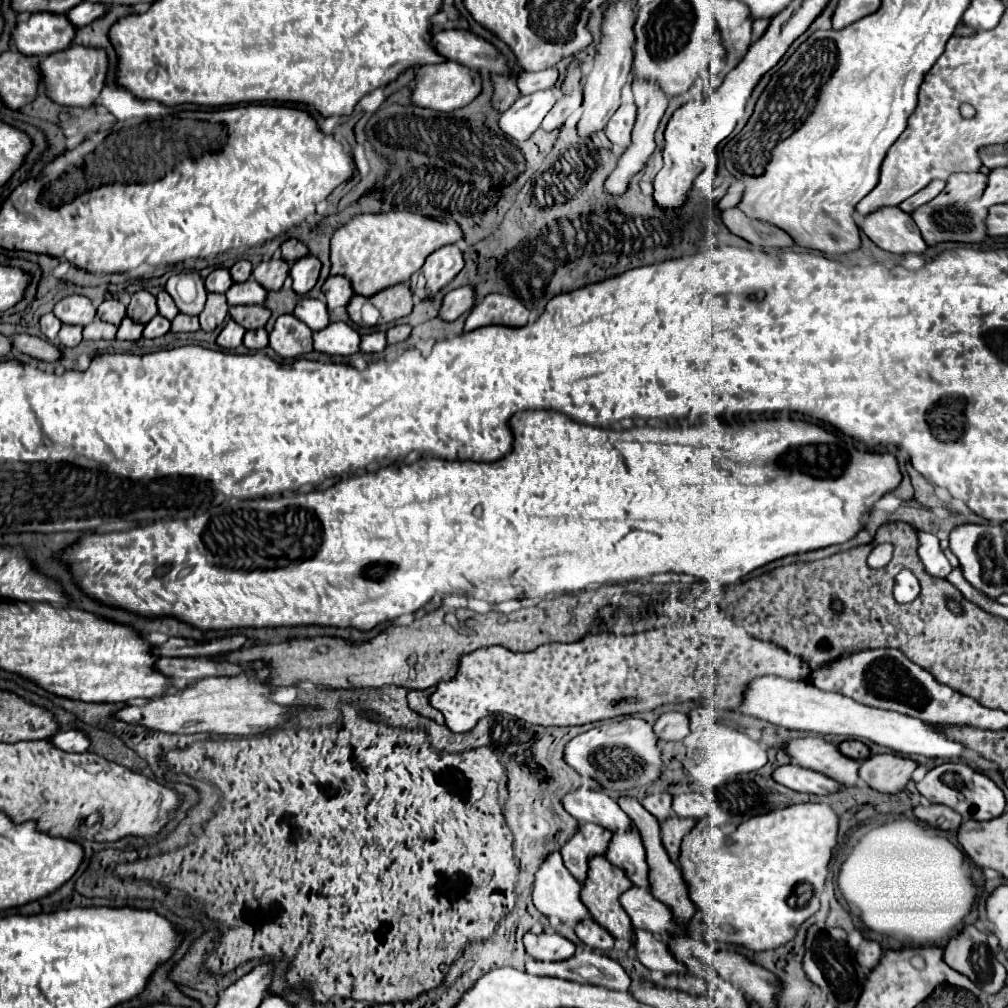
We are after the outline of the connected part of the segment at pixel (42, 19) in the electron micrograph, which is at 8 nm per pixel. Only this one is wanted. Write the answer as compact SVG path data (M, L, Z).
M36 12L20 18L12 32L12 46L24 56L48 56L72 44L76 26L66 14Z

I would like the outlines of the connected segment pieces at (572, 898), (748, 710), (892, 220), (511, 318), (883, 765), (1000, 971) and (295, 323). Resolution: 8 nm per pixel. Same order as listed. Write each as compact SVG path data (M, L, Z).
M554 852L536 872L532 900L544 916L558 918L564 924L578 924L590 916L580 890L582 886L564 866L560 852Z
M762 676L746 688L746 696L738 712L746 716L756 716L766 722L772 722L776 726L784 726L788 730L802 730L812 734L844 734L856 740L870 740L874 744L886 746L890 750L896 750L900 754L922 754L928 758L960 758L966 746L954 738L950 738L942 728L936 728L932 724L926 724L918 718L870 708L864 704L858 704L856 700L836 694L836 692L822 692L814 688L808 680L802 682L790 682L776 676Z
M882 206L860 220L860 230L882 250L892 254L922 254L926 242L922 240L912 216L894 206Z
M488 294L470 310L464 330L474 330L486 324L524 326L528 316L530 310L518 298L506 294Z
M872 754L860 762L860 778L878 792L900 792L916 770L916 762L894 754Z
M966 926L958 938L948 942L944 962L978 984L984 994L998 994L1004 988L1006 968L994 956L988 936L976 926Z
M284 314L270 332L270 346L282 358L298 358L312 352L312 330L294 314Z

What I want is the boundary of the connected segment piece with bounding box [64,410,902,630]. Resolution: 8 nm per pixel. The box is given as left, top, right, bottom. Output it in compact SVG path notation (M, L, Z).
M526 410L516 414L510 424L514 432L514 448L498 462L446 462L430 458L408 466L402 464L400 470L380 468L374 474L366 472L362 476L342 478L330 488L314 490L312 494L308 492L274 500L234 500L188 520L162 520L128 532L86 534L74 548L66 552L64 560L70 562L78 584L92 598L142 616L176 616L178 620L188 622L200 630L300 624L340 628L356 626L360 630L370 630L378 622L388 622L402 614L416 612L436 592L474 596L490 604L498 604L512 598L544 598L548 594L578 592L590 584L648 578L664 572L692 574L708 582L732 584L772 560L850 540L860 530L860 516L866 514L876 500L896 488L902 480L896 458L892 454L860 452L854 446L844 444L828 430L792 418L760 418L738 424L706 424L688 428L636 426L632 430L616 432L610 428L578 424L562 412L554 410Z

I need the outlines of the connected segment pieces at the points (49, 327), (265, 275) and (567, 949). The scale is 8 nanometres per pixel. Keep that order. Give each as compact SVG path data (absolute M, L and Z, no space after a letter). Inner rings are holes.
M44 314L40 320L40 330L48 340L56 340L58 332L62 328L62 322L54 314Z
M264 260L254 268L252 278L264 290L280 290L284 280L288 278L288 272L290 272L288 262L284 262L284 260Z
M528 932L524 936L524 946L526 952L534 958L534 960L542 960L542 962L562 962L574 956L574 944L560 936L560 934L532 934Z

